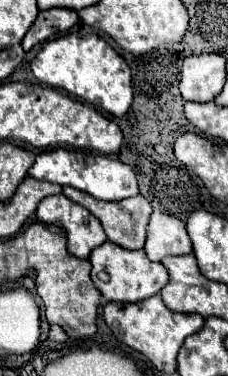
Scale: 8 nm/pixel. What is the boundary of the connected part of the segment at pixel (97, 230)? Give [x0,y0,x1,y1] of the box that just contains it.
[36,193,106,259]

